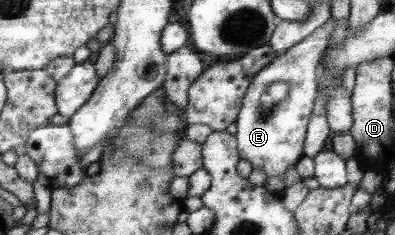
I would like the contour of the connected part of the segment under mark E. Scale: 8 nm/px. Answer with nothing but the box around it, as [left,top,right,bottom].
[235,17,334,178]

